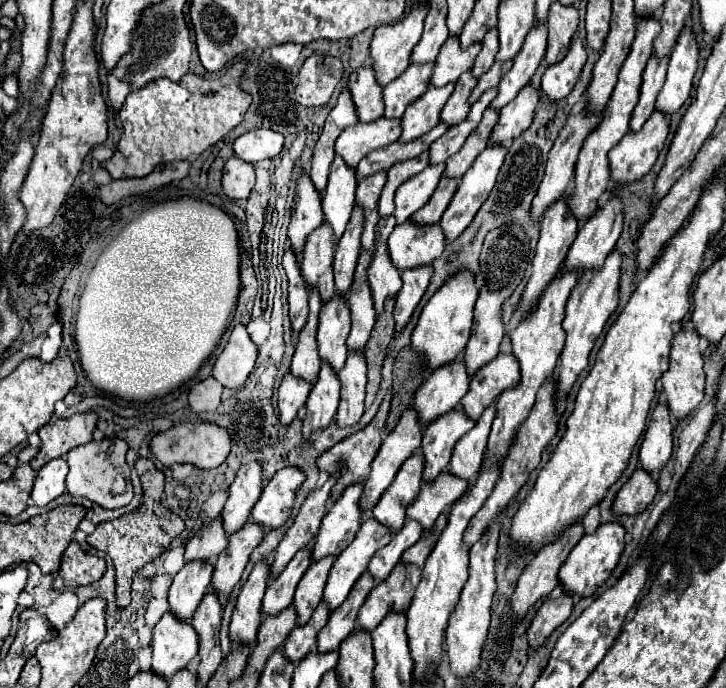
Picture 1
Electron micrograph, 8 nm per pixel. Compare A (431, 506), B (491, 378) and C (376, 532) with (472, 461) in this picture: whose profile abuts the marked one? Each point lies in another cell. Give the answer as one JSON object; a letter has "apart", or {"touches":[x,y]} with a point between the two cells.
{"A":{"touches":[457,476]},"B":{"touches":[483,412]},"C":"apart"}

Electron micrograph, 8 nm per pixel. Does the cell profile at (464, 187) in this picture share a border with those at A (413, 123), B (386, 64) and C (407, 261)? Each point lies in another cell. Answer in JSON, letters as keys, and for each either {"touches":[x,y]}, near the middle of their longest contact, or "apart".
{"A":"apart","B":"apart","C":{"touches":[442,233]}}

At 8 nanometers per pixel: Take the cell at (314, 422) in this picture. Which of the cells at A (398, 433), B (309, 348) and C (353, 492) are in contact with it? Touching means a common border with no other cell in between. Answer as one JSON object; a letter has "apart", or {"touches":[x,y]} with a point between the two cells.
{"A":"apart","B":{"touches":[318,374]},"C":"apart"}

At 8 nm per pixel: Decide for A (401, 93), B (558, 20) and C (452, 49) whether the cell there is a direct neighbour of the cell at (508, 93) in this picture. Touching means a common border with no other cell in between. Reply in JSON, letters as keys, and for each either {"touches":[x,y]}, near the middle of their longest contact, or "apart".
{"A":"apart","B":{"touches":[546,42]},"C":"apart"}

